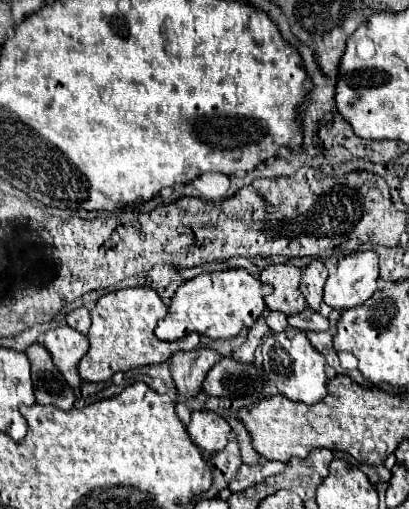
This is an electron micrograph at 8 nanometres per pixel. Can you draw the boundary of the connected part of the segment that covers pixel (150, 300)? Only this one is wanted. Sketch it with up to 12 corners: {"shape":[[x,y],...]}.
{"shape":[[151,286],[101,296],[91,310],[87,382],[199,348],[193,332],[155,336],[167,306]]}

